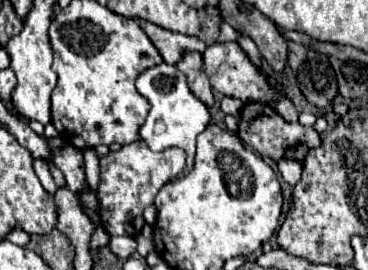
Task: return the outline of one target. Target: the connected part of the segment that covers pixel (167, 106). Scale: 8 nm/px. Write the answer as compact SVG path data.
M158 64L154 68L148 68L146 72L142 72L136 80L136 90L148 98L150 102L150 112L146 116L144 126L140 128L140 136L142 140L154 150L166 150L166 148L182 148L186 152L187 163L184 170L169 182L174 182L184 178L194 165L194 152L196 152L196 138L198 134L210 124L210 112L208 106L204 102L200 102L192 90L186 84L186 76L170 64Z

